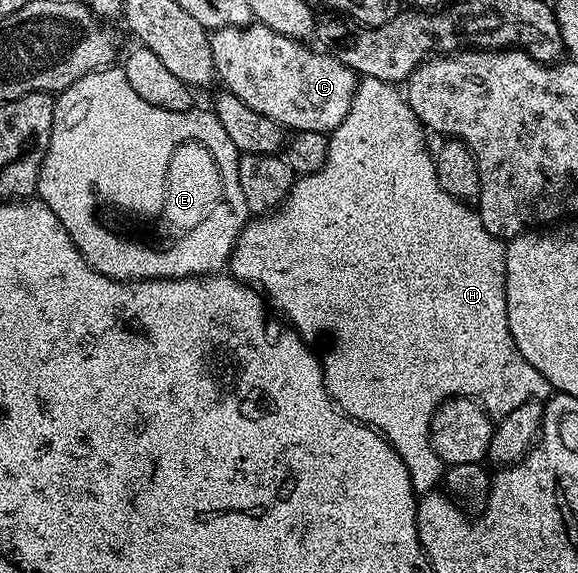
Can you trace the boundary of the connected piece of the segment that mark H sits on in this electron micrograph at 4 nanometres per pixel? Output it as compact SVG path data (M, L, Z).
M361 78L356 85L354 101L350 101L350 111L346 117L342 117L342 125L338 125L328 135L328 156L322 169L299 176L284 202L275 211L263 217L249 218L234 245L230 260L232 278L249 285L258 285L265 300L288 318L285 319L287 326L297 331L309 347L322 353L324 388L333 404L347 418L374 428L395 449L406 465L408 481L417 496L435 492L436 482L440 483L442 479L442 462L431 447L431 419L441 402L456 396L468 396L479 401L490 416L503 417L533 397L548 397L554 391L546 377L542 377L542 373L538 373L538 369L534 369L534 365L530 365L530 361L518 353L518 345L514 345L514 337L510 333L506 305L505 244L495 239L486 225L482 225L479 210L461 199L450 197L450 193L438 185L436 161L430 147L428 151L424 144L424 135L425 128L410 109L399 86L377 79Z

